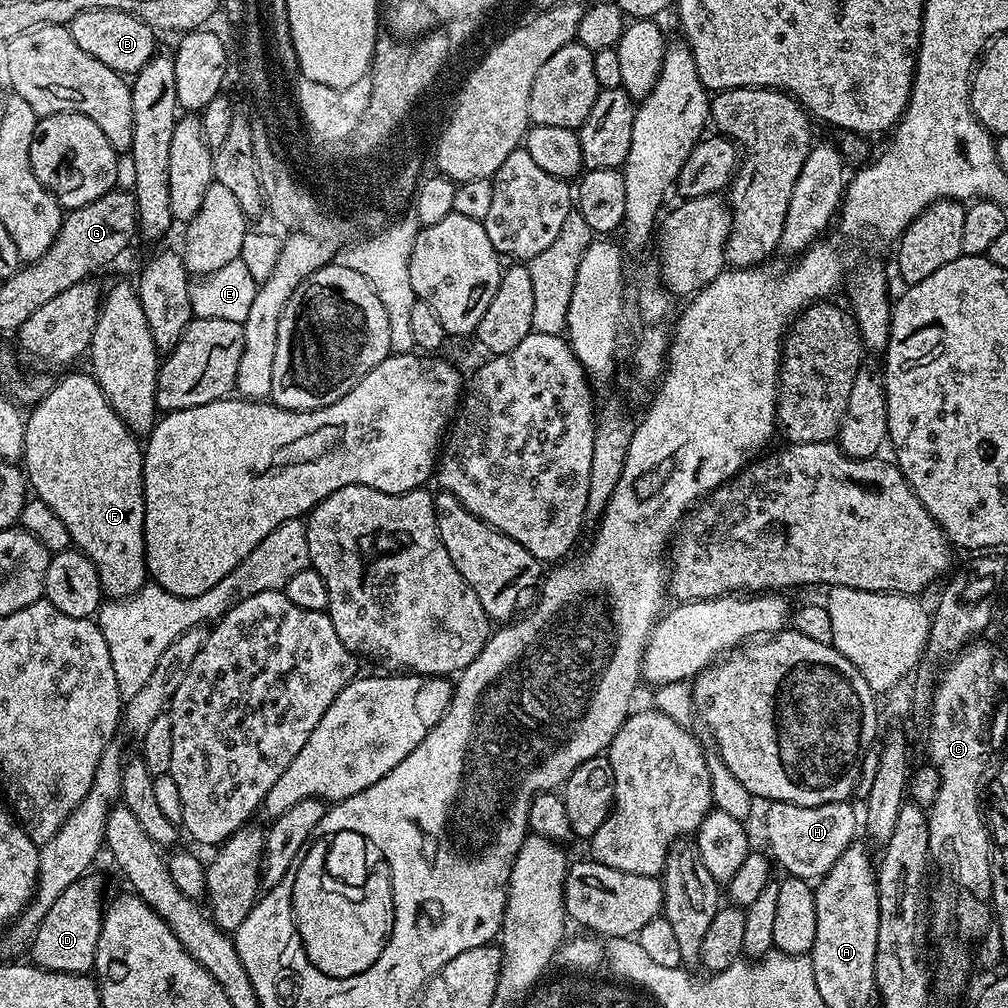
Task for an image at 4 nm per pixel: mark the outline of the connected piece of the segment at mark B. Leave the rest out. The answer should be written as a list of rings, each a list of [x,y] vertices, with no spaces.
[[[91,8],[80,12],[70,21],[72,37],[86,54],[98,58],[110,70],[121,74],[135,74],[150,62],[152,57],[157,55],[156,48],[157,33],[146,22],[142,22],[129,12],[115,12],[109,8]]]

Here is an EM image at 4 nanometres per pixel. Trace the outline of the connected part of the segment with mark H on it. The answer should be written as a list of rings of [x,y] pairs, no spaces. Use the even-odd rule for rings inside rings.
[[[772,802],[764,816],[764,832],[772,847],[770,856],[789,876],[819,881],[838,862],[838,858],[857,839],[858,812],[848,802],[830,802],[826,806],[794,806],[790,802]],[[780,863],[780,864],[779,864]]]

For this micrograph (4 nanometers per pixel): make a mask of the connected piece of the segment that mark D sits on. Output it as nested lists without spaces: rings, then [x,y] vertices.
[[[85,874],[74,881],[62,894],[58,902],[46,910],[46,918],[40,920],[36,933],[32,935],[31,963],[47,972],[79,972],[88,974],[96,967],[96,947],[104,925],[106,899],[100,893],[100,880],[93,874]]]

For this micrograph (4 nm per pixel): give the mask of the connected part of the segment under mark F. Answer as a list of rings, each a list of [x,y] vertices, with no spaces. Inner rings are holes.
[[[76,372],[55,381],[29,412],[24,422],[22,468],[35,499],[46,502],[66,522],[73,545],[94,562],[105,597],[134,595],[149,579],[144,557],[141,441],[114,414],[90,374]]]

